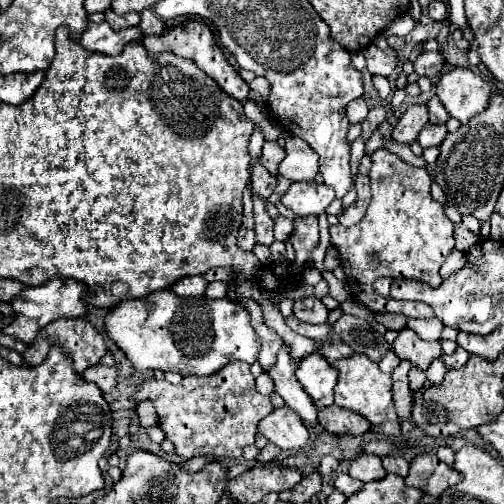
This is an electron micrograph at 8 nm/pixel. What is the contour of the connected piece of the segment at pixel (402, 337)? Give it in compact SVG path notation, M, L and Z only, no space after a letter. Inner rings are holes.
M408 327L398 331L398 337L392 347L400 359L408 359L412 365L416 365L424 371L428 369L428 365L434 357L442 355L440 341L424 341Z

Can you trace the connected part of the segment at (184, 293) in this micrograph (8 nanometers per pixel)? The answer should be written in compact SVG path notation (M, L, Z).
M198 275L196 277L184 277L168 289L172 289L172 293L180 295L180 297L202 297L204 289L206 289L206 281Z

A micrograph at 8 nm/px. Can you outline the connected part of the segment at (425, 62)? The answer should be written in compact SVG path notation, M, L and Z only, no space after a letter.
M438 51L420 55L420 57L414 61L414 73L416 73L418 77L434 79L436 73L442 71L442 63L444 63L444 57L442 57Z

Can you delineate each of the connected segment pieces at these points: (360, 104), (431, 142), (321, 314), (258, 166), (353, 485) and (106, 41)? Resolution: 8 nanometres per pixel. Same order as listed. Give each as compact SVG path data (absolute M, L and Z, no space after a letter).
M360 97L360 99L354 99L352 103L348 103L346 107L346 115L350 119L350 123L360 123L368 113L368 105L366 105L366 99Z
M426 123L424 129L418 133L418 143L426 149L426 147L440 147L440 143L446 137L446 125L432 125Z
M304 297L294 303L294 317L298 317L300 321L306 321L306 323L320 325L320 323L328 321L328 309L320 299Z
M252 161L250 165L252 165L252 191L268 199L272 191L278 187L278 175L268 175L260 161Z
M340 473L338 479L336 479L336 487L338 487L344 495L352 495L352 493L356 493L356 491L362 487L362 483L356 481L356 479L352 479L348 473Z
M102 21L102 23L88 23L88 29L84 31L80 45L86 47L88 51L96 51L96 53L104 53L104 55L118 55L126 43L138 41L142 37L144 35L142 35L140 27L112 31L112 27L108 27L108 23Z

